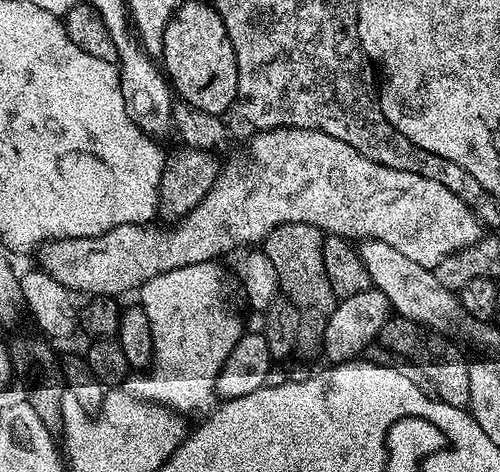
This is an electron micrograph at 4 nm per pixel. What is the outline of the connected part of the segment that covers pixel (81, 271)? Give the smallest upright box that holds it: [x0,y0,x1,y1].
[38,128,482,298]

